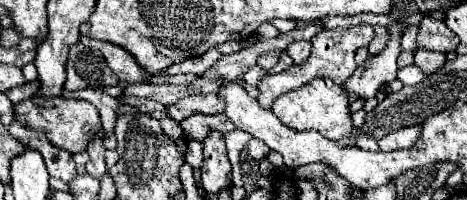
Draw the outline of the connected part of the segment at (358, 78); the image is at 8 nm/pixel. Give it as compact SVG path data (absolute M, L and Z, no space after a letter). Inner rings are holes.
M396 21L388 29L392 39L388 41L386 49L378 57L368 59L368 63L372 65L368 65L366 69L356 69L354 75L342 85L348 95L366 101L376 97L376 91L382 83L390 83L396 79L396 73L398 73L396 57L400 55L400 37L402 37L404 25Z

